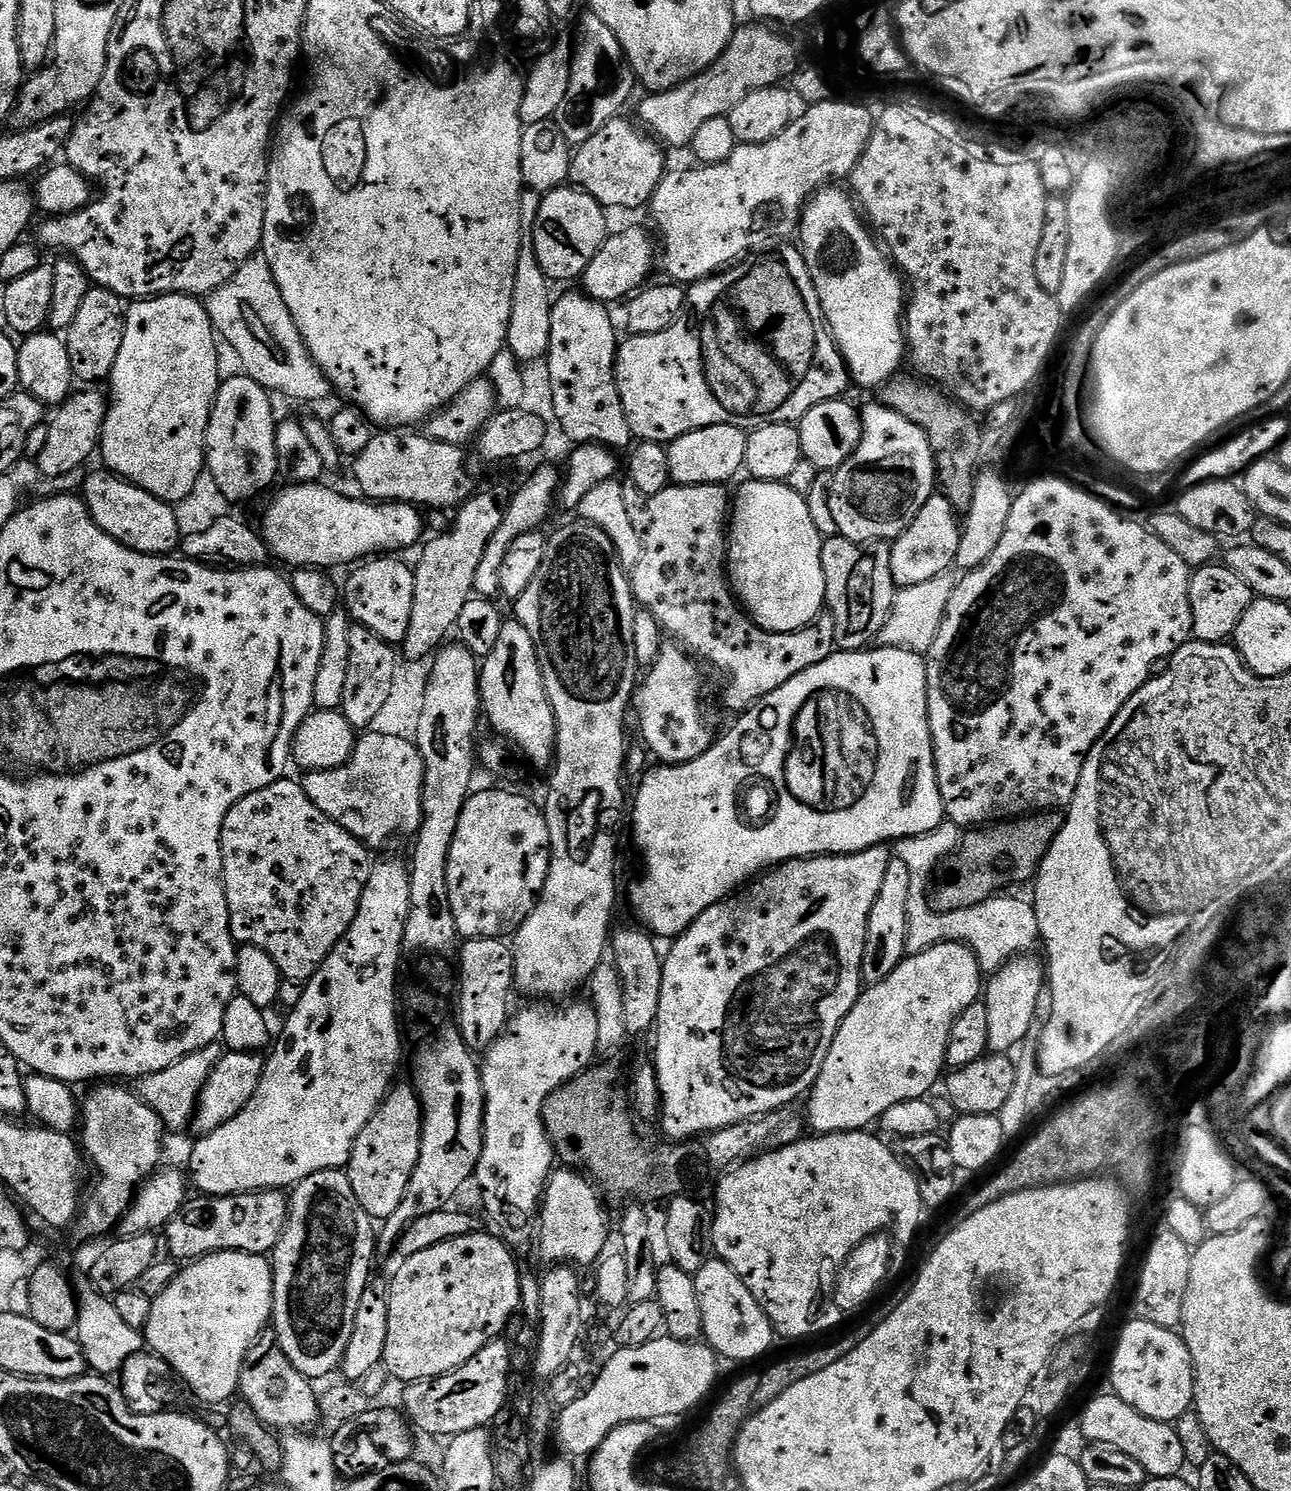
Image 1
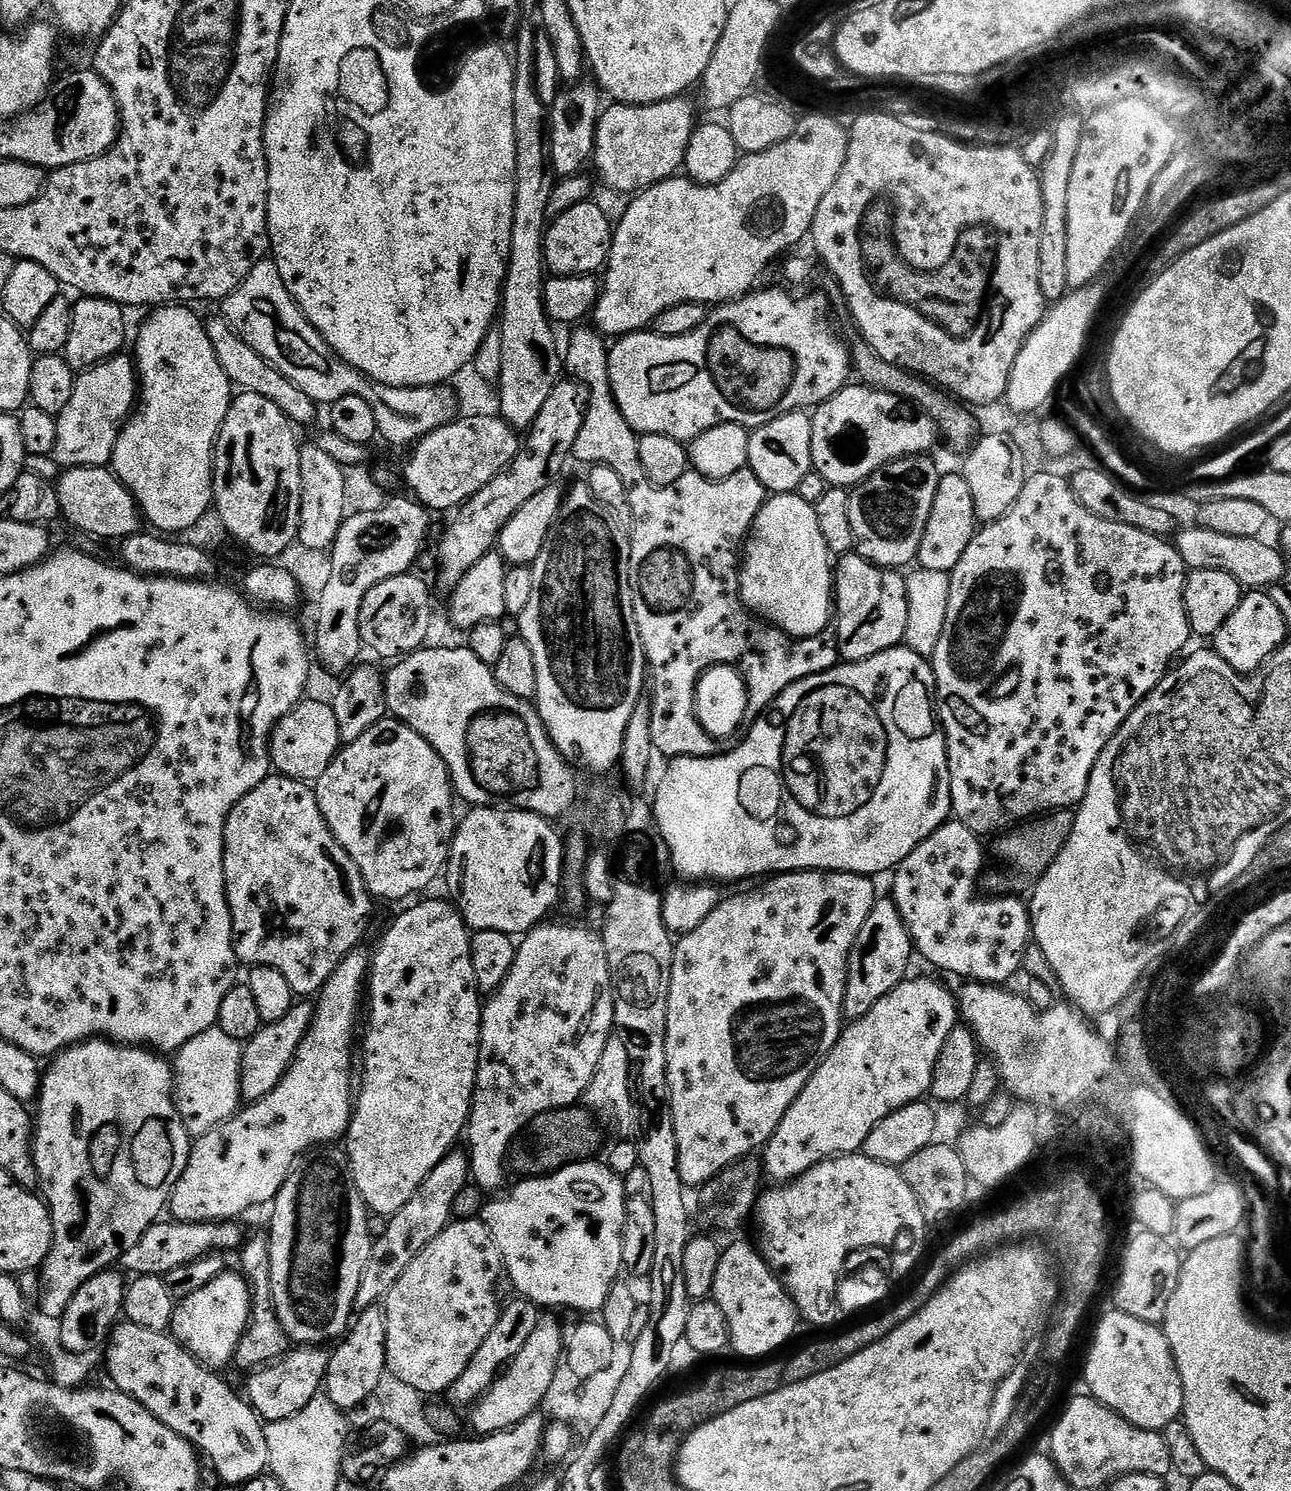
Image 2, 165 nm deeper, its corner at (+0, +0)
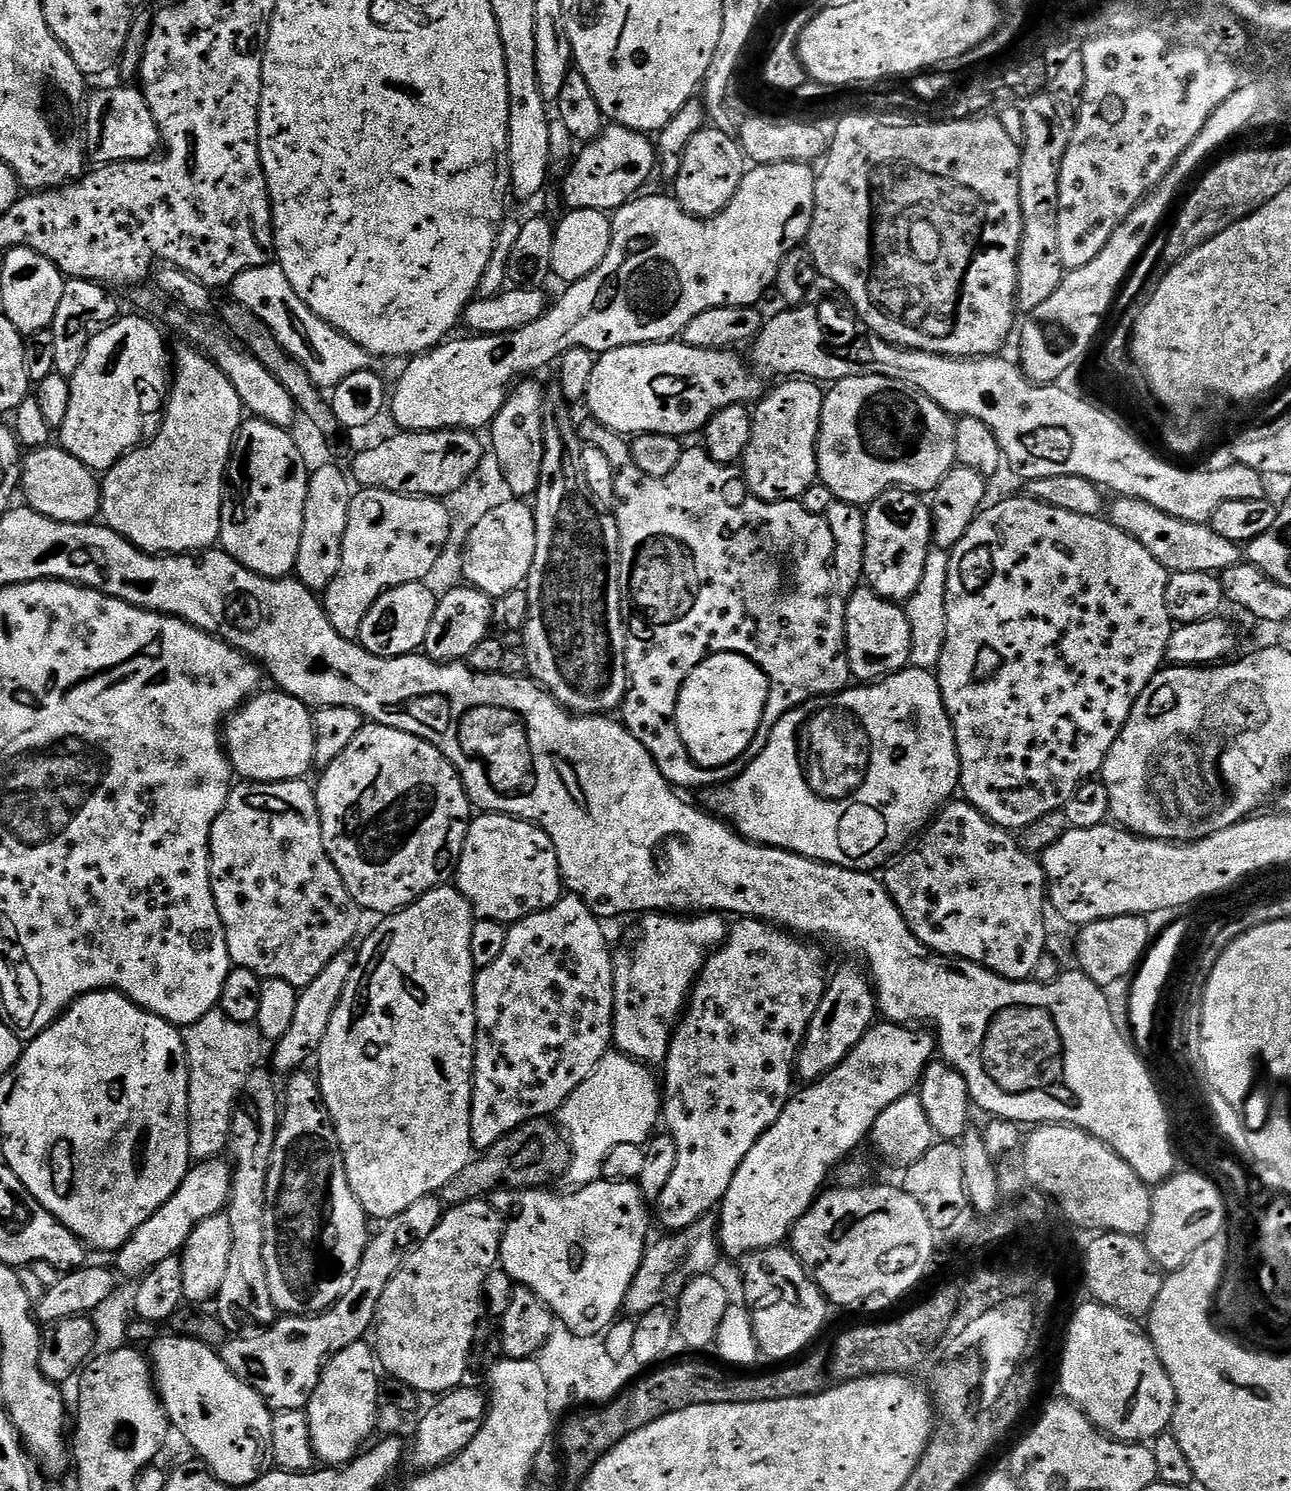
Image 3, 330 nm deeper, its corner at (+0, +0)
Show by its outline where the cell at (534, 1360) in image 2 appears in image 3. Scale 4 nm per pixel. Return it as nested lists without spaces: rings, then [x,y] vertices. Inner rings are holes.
[[[461,1386],[443,1393],[437,1399],[440,1401],[428,1413],[425,1411],[419,1417],[421,1420],[416,1428],[416,1441],[412,1448],[410,1444],[410,1460],[412,1456],[412,1464],[416,1470],[437,1468],[440,1464],[454,1459],[458,1454],[462,1454],[462,1450],[466,1450],[466,1446],[470,1446],[470,1442],[474,1442],[478,1430],[482,1430],[488,1418],[490,1400],[483,1391],[480,1393],[478,1389],[468,1387]]]

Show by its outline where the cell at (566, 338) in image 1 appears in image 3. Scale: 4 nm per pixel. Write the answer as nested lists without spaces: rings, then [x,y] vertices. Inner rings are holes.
[[[588,418],[583,425],[579,425],[578,431],[581,440],[585,445],[602,450],[602,454],[606,454],[606,458],[610,458],[610,466],[616,468],[616,502],[614,505],[614,515],[616,517],[616,525],[618,526],[618,534],[620,535],[620,598],[624,601],[624,627],[627,628],[626,634],[626,670],[628,671],[628,692],[624,695],[622,705],[622,723],[625,728],[630,730],[630,734],[634,734],[634,738],[638,738],[638,742],[642,742],[642,746],[646,746],[646,750],[654,758],[654,762],[658,766],[658,770],[673,788],[677,790],[685,790],[684,788],[704,788],[703,790],[711,789],[713,786],[720,786],[720,776],[708,776],[708,772],[696,772],[696,768],[692,768],[692,764],[688,764],[688,755],[684,753],[684,747],[681,746],[679,736],[676,736],[675,728],[672,726],[670,719],[676,705],[676,688],[680,688],[680,680],[684,680],[684,676],[688,676],[688,668],[692,668],[692,664],[696,664],[696,660],[700,660],[700,656],[704,656],[704,652],[708,652],[708,648],[732,648],[732,652],[748,652],[748,656],[756,656],[756,660],[760,660],[760,664],[764,664],[764,668],[768,668],[768,672],[772,672],[772,680],[776,680],[776,688],[772,691],[772,704],[769,705],[769,717],[764,722],[764,732],[760,732],[760,740],[756,740],[756,748],[761,751],[766,746],[766,742],[770,738],[772,728],[781,718],[790,710],[794,710],[800,704],[805,704],[808,700],[814,700],[817,696],[835,696],[838,692],[843,692],[845,688],[853,683],[854,677],[850,666],[848,665],[848,643],[844,641],[844,613],[836,610],[832,616],[832,608],[828,605],[827,596],[833,595],[834,581],[832,579],[832,555],[834,554],[834,534],[830,534],[830,526],[827,519],[823,516],[815,516],[810,514],[810,510],[806,510],[806,506],[802,506],[799,500],[760,500],[754,493],[750,491],[748,485],[741,473],[735,467],[719,464],[714,462],[714,458],[710,458],[710,454],[703,447],[689,447],[682,454],[682,458],[678,462],[678,466],[670,474],[666,474],[662,478],[650,478],[650,474],[642,474],[642,470],[638,470],[638,466],[634,466],[632,461],[632,449],[629,441],[625,439],[619,432],[612,432],[606,426],[602,426],[596,420]]]

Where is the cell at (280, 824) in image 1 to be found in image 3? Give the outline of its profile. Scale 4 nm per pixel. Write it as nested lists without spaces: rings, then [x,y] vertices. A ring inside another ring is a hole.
[[[307,779],[283,780],[273,784],[237,783],[228,796],[222,814],[218,814],[218,818],[214,822],[210,834],[210,846],[208,847],[210,850],[212,893],[218,914],[222,918],[222,926],[226,934],[226,946],[233,965],[237,968],[250,970],[254,975],[264,980],[290,982],[290,986],[294,986],[298,990],[310,986],[310,982],[314,982],[314,978],[318,978],[318,974],[322,974],[322,970],[326,970],[326,966],[330,966],[330,962],[335,956],[351,945],[348,943],[355,938],[356,931],[360,928],[360,916],[362,917],[361,909],[357,908],[352,901],[352,895],[348,893],[342,882],[342,874],[338,874],[338,870],[326,850],[322,838],[322,822],[316,801],[316,790],[311,783],[309,785],[308,783]]]

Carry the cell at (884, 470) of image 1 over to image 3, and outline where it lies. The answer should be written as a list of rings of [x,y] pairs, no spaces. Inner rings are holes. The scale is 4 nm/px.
[[[888,488],[867,505],[866,562],[864,580],[867,587],[882,598],[907,602],[922,582],[922,570],[926,570],[926,558],[933,547],[932,509],[921,493],[906,488]]]

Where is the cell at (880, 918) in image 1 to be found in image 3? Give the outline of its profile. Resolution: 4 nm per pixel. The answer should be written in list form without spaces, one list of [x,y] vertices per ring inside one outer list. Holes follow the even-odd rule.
[[[848,964],[836,973],[831,973],[827,981],[822,1002],[818,1002],[818,1010],[814,1010],[814,1018],[810,1018],[808,1032],[804,1035],[804,1044],[796,1057],[795,1075],[804,1082],[821,1080],[830,1070],[834,1070],[862,1042],[864,1035],[872,1029],[878,1020],[876,990],[869,973],[863,967],[855,968]]]

